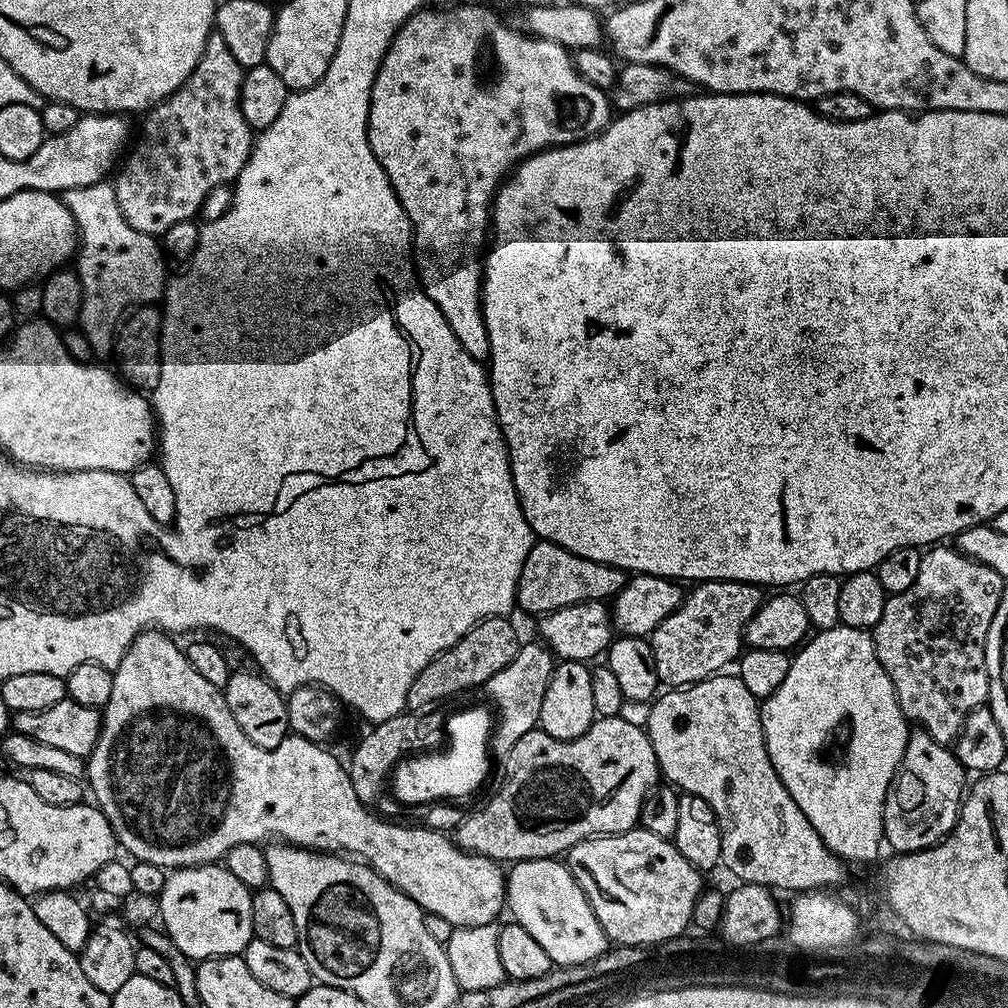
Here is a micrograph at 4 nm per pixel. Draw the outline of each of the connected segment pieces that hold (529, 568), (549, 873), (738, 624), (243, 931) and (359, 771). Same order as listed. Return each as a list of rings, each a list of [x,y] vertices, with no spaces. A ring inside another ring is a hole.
[[[540,540],[533,543],[530,554],[526,554],[526,562],[518,578],[516,603],[519,611],[543,614],[587,600],[611,601],[622,591],[625,583],[626,573],[621,568],[582,558],[549,540]]]
[[[553,858],[551,860],[521,860],[513,863],[506,872],[506,908],[510,913],[512,911],[511,919],[515,923],[522,926],[522,930],[526,930],[526,934],[533,936],[538,941],[538,946],[542,946],[542,950],[546,950],[546,954],[550,954],[553,965],[556,966],[578,966],[579,964],[589,964],[592,960],[599,960],[605,954],[604,951],[610,948],[610,941],[608,935],[602,930],[602,926],[596,917],[596,911],[590,906],[590,902],[586,898],[586,894],[582,890],[582,886],[578,886],[578,882],[574,878],[574,874],[570,874],[567,863],[561,862],[559,859]]]
[[[706,580],[695,585],[693,592],[685,595],[684,603],[678,606],[665,620],[652,631],[650,643],[654,650],[654,670],[658,674],[661,685],[669,689],[683,688],[697,684],[725,671],[728,663],[735,661],[745,647],[744,631],[754,618],[754,614],[764,603],[766,596],[761,585],[743,584],[737,580]]]
[[[219,863],[199,864],[193,868],[172,870],[168,872],[166,886],[160,891],[159,923],[166,929],[167,936],[172,939],[179,952],[183,952],[189,960],[199,962],[209,960],[217,954],[236,954],[241,951],[252,936],[250,922],[250,890],[234,874],[230,874]]]
[[[403,712],[394,718],[379,721],[371,727],[373,728],[372,732],[357,744],[346,767],[351,785],[354,786],[354,794],[365,806],[376,801],[383,788],[385,791],[387,780],[398,762],[420,751],[426,752],[435,749],[443,743],[443,717],[432,714],[434,713]]]

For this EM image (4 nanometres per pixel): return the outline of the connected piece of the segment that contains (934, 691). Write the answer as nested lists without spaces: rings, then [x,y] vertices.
[[[932,546],[923,553],[922,567],[918,570],[917,580],[906,590],[902,590],[902,594],[888,596],[886,606],[882,610],[882,618],[878,618],[876,627],[871,629],[871,634],[878,654],[878,662],[882,666],[882,670],[886,670],[886,674],[894,686],[898,706],[902,710],[905,720],[915,725],[919,731],[930,734],[930,738],[934,738],[934,742],[948,746],[959,736],[960,727],[964,725],[968,715],[976,708],[987,705],[990,678],[986,670],[986,638],[990,634],[990,622],[994,622],[994,614],[998,614],[998,602],[1002,602],[1002,594],[1006,591],[1006,580],[1005,577],[998,574],[998,570],[990,570],[990,566],[963,556],[955,547],[944,547],[948,546]]]

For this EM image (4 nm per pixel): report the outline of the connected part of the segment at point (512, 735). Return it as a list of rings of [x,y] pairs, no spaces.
[[[543,642],[536,644],[521,643],[518,654],[509,664],[502,666],[494,678],[490,678],[482,686],[482,692],[492,699],[491,707],[498,723],[491,737],[491,751],[498,754],[497,757],[507,756],[510,750],[514,750],[516,743],[525,734],[537,731],[542,714],[542,698],[546,698],[546,686],[550,686],[550,678],[554,667],[552,649]]]

